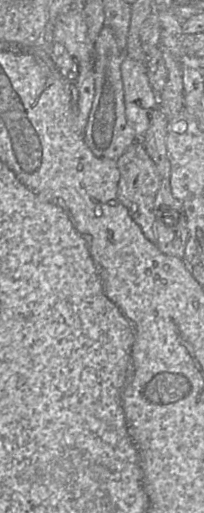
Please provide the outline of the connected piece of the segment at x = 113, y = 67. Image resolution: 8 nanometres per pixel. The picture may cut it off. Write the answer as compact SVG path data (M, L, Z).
M104 26L94 42L94 85L95 95L84 139L90 150L100 158L117 161L128 147L136 141L136 132L126 117L125 97L121 65L126 58L117 45L115 36L108 26Z

